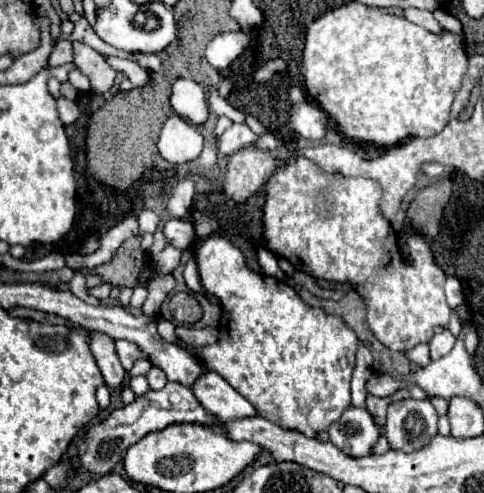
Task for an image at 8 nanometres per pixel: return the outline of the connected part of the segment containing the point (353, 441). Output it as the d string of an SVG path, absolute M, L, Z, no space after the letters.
M348 407L342 417L328 429L330 441L350 457L372 455L372 447L382 435L382 427L366 407Z

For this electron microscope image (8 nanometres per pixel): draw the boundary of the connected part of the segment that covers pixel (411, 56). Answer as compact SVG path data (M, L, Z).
M358 1L324 13L306 31L304 85L324 113L336 121L340 133L356 143L390 147L406 137L432 137L440 133L450 119L450 105L466 69L468 57L464 57L464 37L460 33L430 33L403 16L390 15L386 8L368 7Z

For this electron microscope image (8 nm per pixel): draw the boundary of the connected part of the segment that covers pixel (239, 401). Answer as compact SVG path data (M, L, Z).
M214 371L202 373L194 385L190 387L198 403L218 421L232 421L232 419L244 419L252 417L256 413L254 405L250 405L248 399L244 399L226 379L222 379Z

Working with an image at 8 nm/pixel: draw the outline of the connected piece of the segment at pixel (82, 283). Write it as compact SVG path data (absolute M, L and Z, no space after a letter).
M76 273L76 275L74 275L74 279L70 281L70 291L72 291L78 299L82 299L82 301L86 301L86 303L90 303L90 305L98 305L98 303L100 303L96 297L92 297L92 295L88 293L88 289L86 289L86 277L84 277L82 273Z

